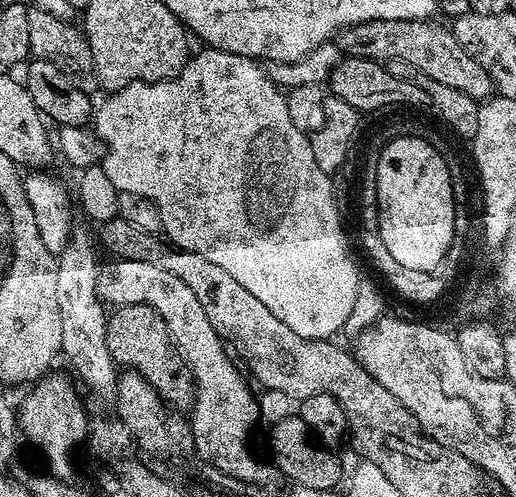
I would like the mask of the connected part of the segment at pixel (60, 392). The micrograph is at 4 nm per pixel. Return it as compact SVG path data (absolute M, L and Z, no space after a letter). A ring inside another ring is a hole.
M57 372L49 373L39 379L31 387L32 390L24 399L18 402L18 430L21 435L28 437L32 446L40 449L42 457L48 461L47 473L55 478L71 479L72 474L72 449L85 441L90 429L90 418L84 415L84 406L80 403L78 395L72 391L72 382L63 378Z

